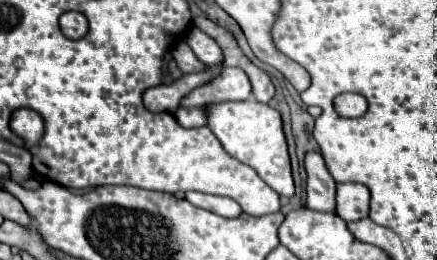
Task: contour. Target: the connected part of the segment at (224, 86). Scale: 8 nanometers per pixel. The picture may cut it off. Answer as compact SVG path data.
M223 67L215 79L187 93L181 99L179 107L203 107L207 103L243 101L249 97L251 97L251 85L245 71L239 67Z

